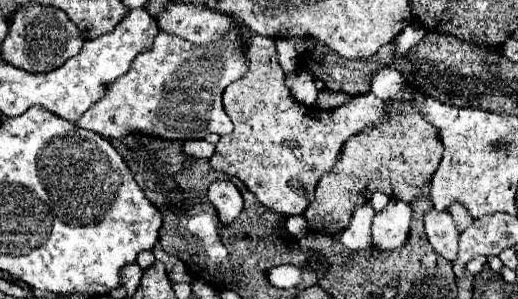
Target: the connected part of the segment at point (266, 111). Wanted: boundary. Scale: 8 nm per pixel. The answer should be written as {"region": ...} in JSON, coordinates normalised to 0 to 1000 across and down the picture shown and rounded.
{"region":[[[490,114],[479,167],[479,201],[483,201],[483,234],[459,274],[448,274],[432,301],[432,368],[452,408],[452,435],[425,462],[425,475],[417,482],[417,508],[405,528],[405,548],[421,575],[463,595],[514,696],[537,702],[544,716],[583,716],[595,696],[595,682],[606,669],[606,629],[622,595],[622,582],[633,582],[645,562],[645,542],[653,542],[664,475],[683,448],[699,441],[707,421],[726,421],[730,408],[741,408],[745,348],[718,308],[683,321],[672,348],[645,368],[595,361],[571,341],[560,321],[560,301],[552,301],[548,281],[552,247],[544,241],[533,201],[529,127]]]}

